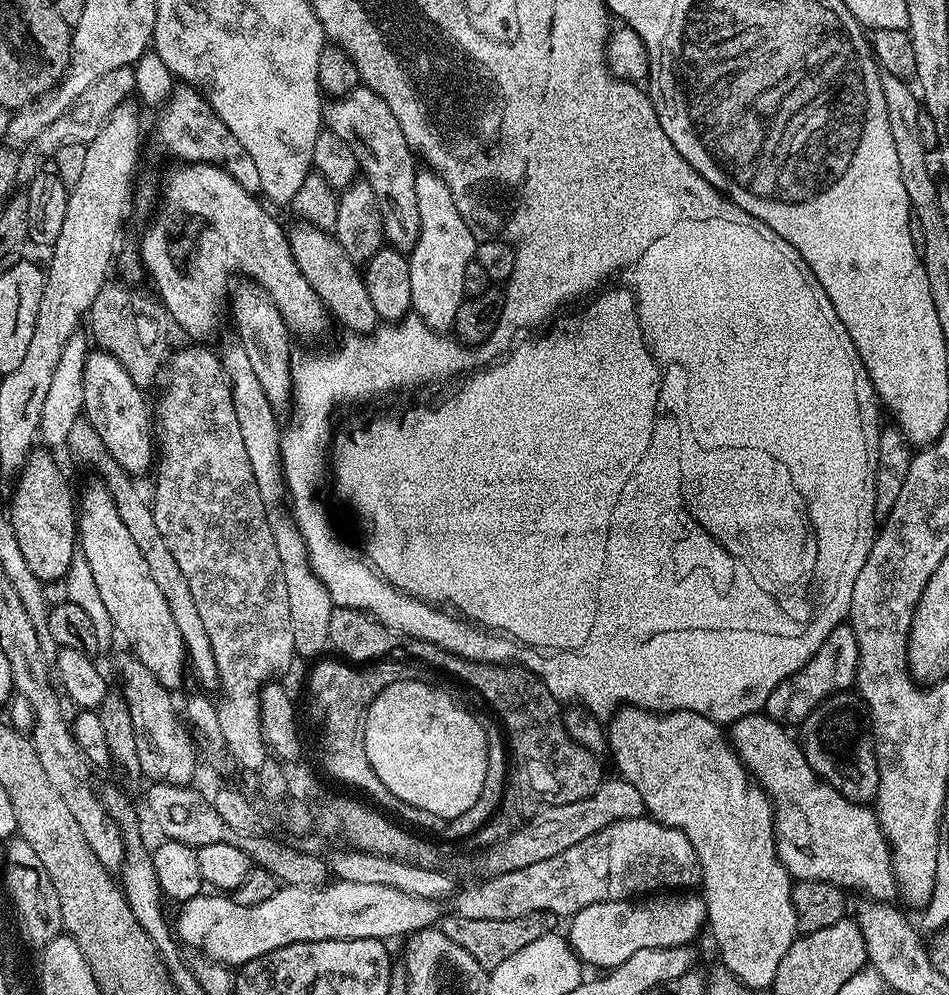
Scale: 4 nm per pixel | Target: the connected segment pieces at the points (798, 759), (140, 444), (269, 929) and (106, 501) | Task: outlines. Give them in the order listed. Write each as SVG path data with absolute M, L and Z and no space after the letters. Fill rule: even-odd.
M767 714L747 716L737 720L730 728L730 739L744 767L748 769L753 781L763 788L772 800L772 811L776 814L776 856L786 866L793 881L821 880L838 884L845 890L857 888L869 900L892 902L897 899L896 874L892 869L892 849L875 811L868 804L856 804L847 800L838 790L831 788L806 760L803 747L787 727L772 720Z
M99 350L89 351L84 371L84 410L83 417L94 426L98 438L102 438L102 446L122 466L122 470L133 478L139 478L153 471L154 468L154 416L148 413L148 400L145 389L134 386L134 381L126 370L122 370L122 362L114 358L114 354Z
M341 879L318 888L280 886L266 902L258 902L258 906L238 906L228 894L208 895L212 896L201 894L183 901L184 909L174 922L185 945L197 948L204 955L201 957L225 966L243 966L282 946L304 942L358 938L388 942L391 936L404 938L431 928L442 916L441 905L435 900L414 898L414 894L394 890L394 886Z
M95 483L78 496L79 549L90 566L90 574L94 574L94 583L98 586L98 594L102 594L113 628L132 643L130 648L135 657L158 678L162 686L176 690L184 680L184 672L186 676L182 634L178 634L178 626L174 626L166 598L162 598L154 578L150 578L142 550L138 550L134 537L127 532L122 518L118 518L114 498L103 483Z

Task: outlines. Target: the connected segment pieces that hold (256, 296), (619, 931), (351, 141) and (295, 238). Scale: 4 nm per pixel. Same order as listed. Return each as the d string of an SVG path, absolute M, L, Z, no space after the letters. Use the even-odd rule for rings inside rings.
M247 278L239 281L241 284L231 289L230 292L230 316L236 323L235 335L242 342L246 355L250 361L250 367L258 377L259 384L270 398L273 406L289 403L292 400L292 358L293 351L288 346L290 333L284 324L282 314L274 306L268 291L255 280Z
M656 894L651 898L633 900L611 900L598 902L594 906L586 906L586 910L578 910L571 917L572 924L566 931L566 939L573 951L585 965L593 964L598 970L609 970L622 965L634 952L643 948L682 947L691 945L692 939L705 927L706 913L704 897L700 894Z
M361 86L350 94L329 99L323 105L322 120L327 131L338 134L338 138L354 150L357 169L363 179L370 182L374 198L378 198L385 241L400 252L411 252L418 242L420 229L418 194L414 191L418 160L406 142L406 134L402 134L402 128L398 126L398 118L394 118L394 110L390 110L377 92Z
M296 222L293 228L287 229L288 245L294 254L294 262L298 262L298 270L314 286L314 292L324 303L324 307L340 324L348 327L352 334L367 334L378 326L378 317L370 302L370 294L366 294L364 277L361 269L342 250L332 232L323 232L321 228L307 222Z

